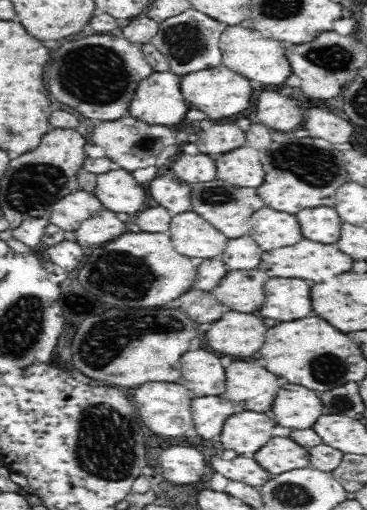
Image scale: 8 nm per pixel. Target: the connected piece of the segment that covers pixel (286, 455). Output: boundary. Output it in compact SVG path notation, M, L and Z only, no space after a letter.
M272 436L268 443L253 453L253 458L274 476L285 471L310 467L308 449L298 445L298 442L288 436Z

